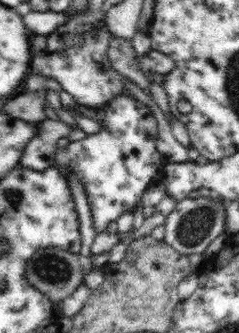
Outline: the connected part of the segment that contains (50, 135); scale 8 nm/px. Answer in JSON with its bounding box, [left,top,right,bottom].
[19,118,70,171]

